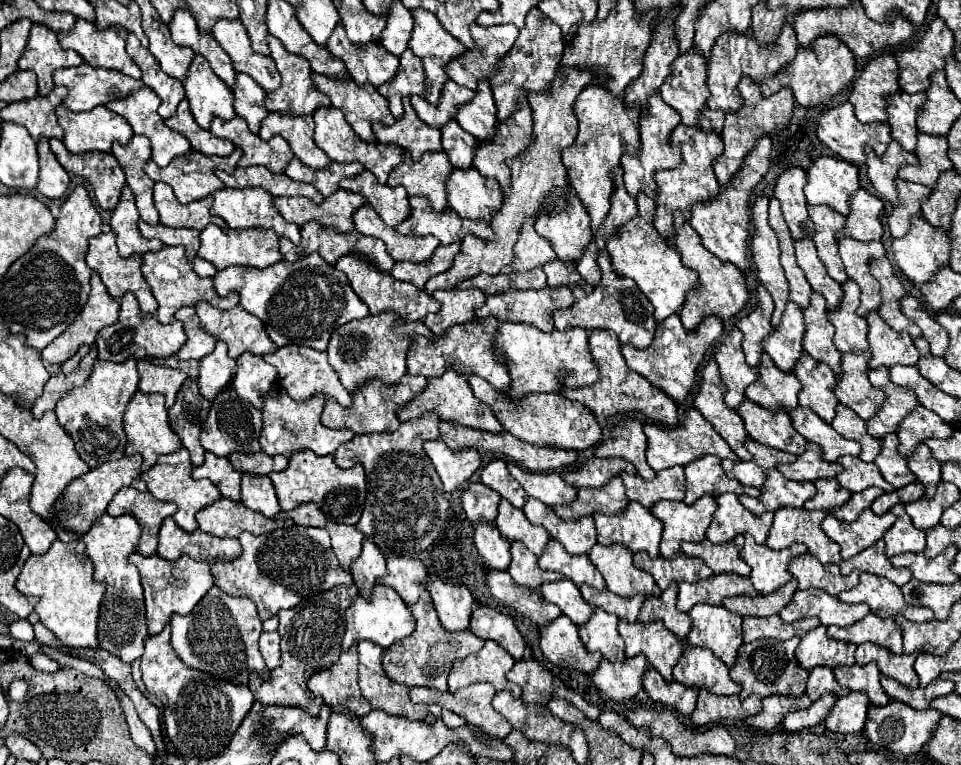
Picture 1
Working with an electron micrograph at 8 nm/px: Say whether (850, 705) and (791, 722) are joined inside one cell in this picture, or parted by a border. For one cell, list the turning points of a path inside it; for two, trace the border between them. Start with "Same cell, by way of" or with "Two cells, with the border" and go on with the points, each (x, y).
Two cells, with the border (824, 722), (826, 720), (826, 717), (830, 715), (830, 713), (832, 712), (834, 705), (836, 705), (837, 698)

